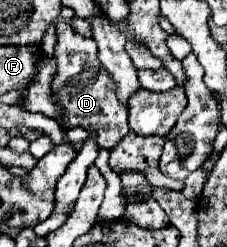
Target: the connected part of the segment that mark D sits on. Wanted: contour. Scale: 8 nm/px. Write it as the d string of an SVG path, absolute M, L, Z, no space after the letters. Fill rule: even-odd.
M58 22L58 42L56 42L56 64L58 72L52 82L54 98L64 106L64 122L72 126L82 126L92 132L100 148L112 150L128 132L128 112L126 104L116 96L116 82L108 76L106 68L100 66L98 48L92 38L78 36L66 22Z

